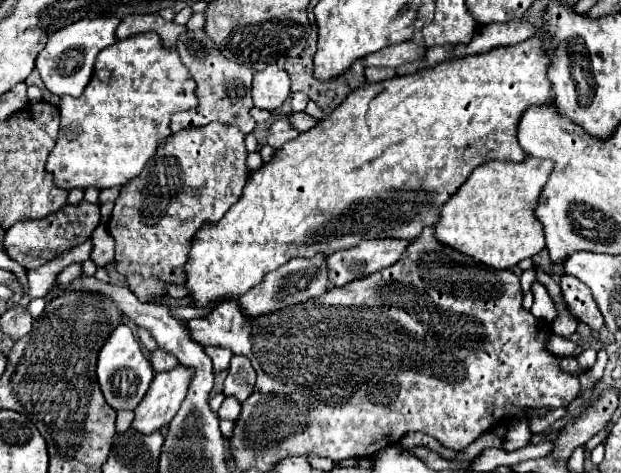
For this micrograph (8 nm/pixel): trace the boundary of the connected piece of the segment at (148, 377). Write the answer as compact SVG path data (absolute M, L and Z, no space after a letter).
M120 323L104 341L98 353L96 375L98 375L98 383L100 383L104 399L114 409L134 409L146 395L150 381L154 379L154 369L150 361L144 357L138 339L134 337L132 329L126 323Z

